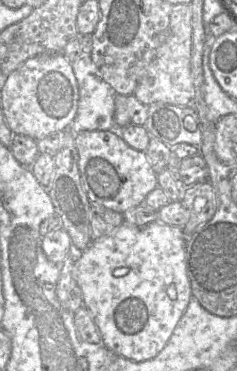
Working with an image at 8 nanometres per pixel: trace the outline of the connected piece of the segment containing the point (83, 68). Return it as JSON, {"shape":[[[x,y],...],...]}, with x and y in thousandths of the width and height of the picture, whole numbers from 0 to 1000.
{"shape":[[[342,143],[329,162],[304,170],[312,202],[333,240],[333,270],[321,315],[291,342],[308,361],[350,353],[473,350],[494,345],[481,329],[489,248],[426,208],[380,146]]]}

